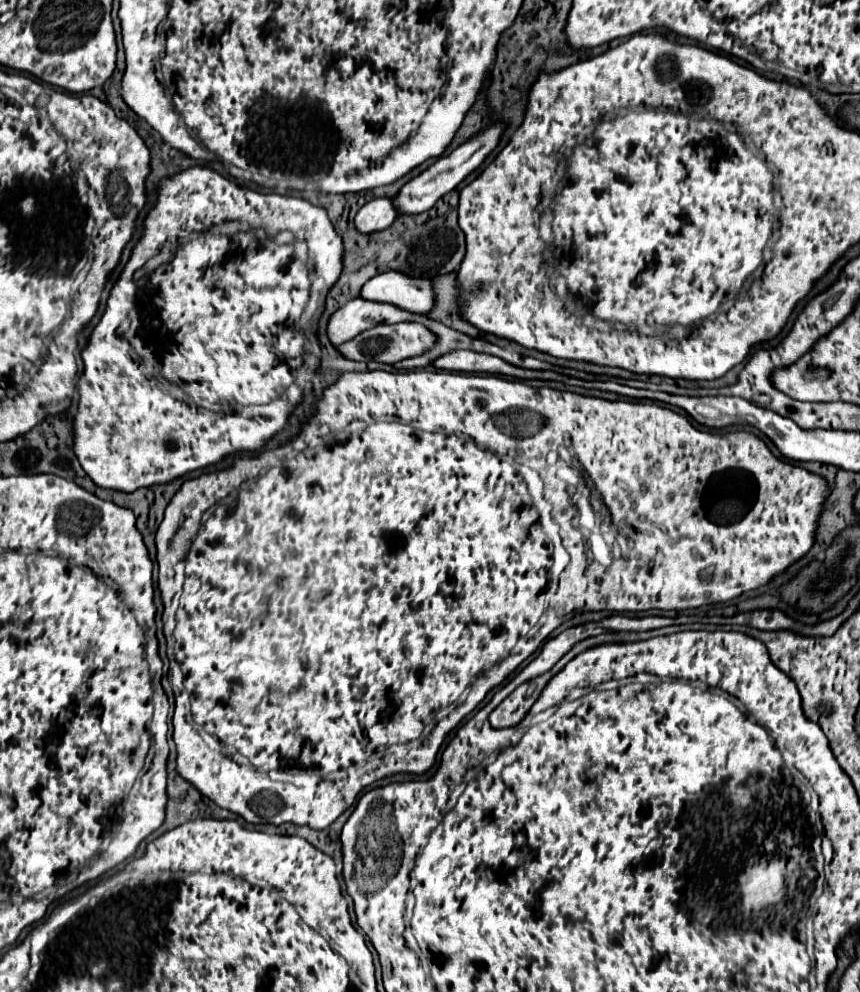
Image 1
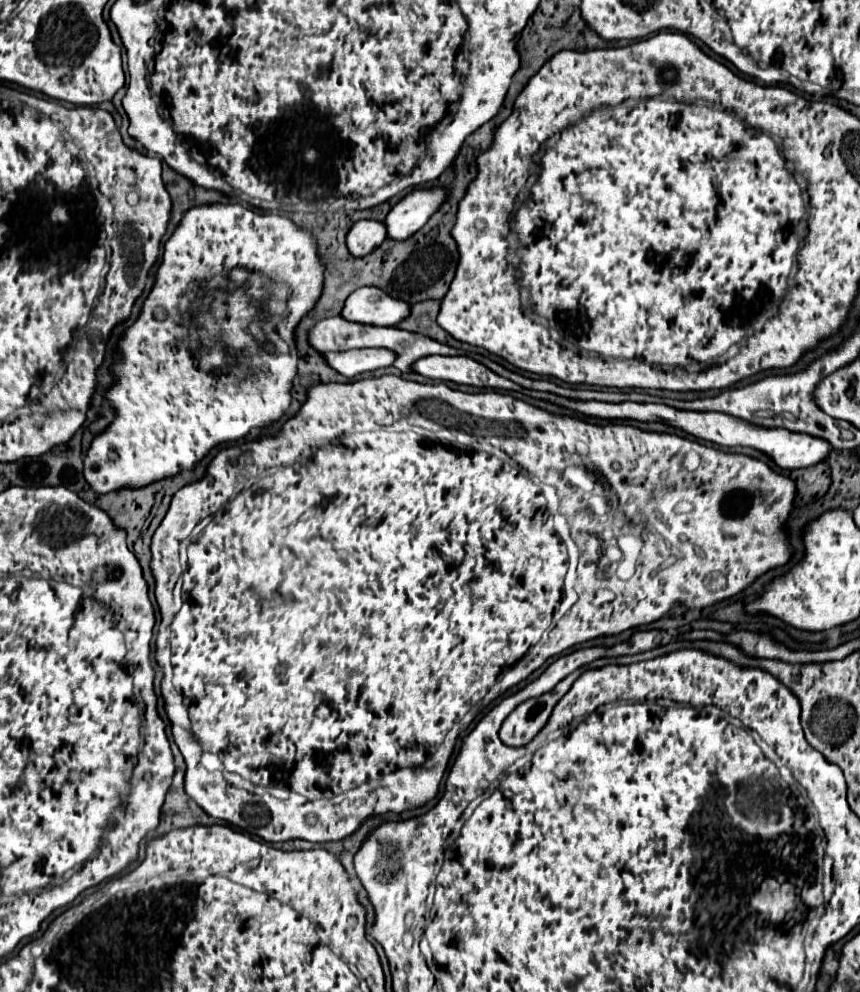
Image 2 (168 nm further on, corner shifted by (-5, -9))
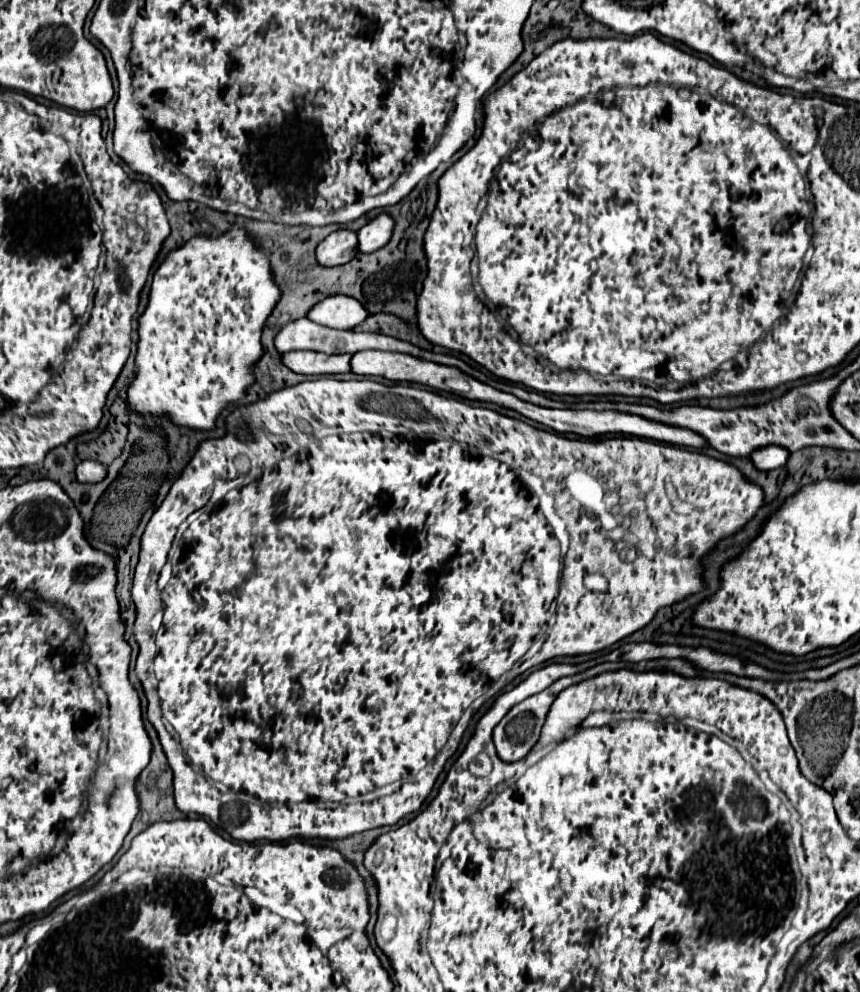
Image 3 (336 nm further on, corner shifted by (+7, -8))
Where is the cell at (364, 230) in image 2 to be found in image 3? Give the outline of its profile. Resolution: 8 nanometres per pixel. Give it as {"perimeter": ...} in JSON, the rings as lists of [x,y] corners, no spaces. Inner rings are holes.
{"perimeter":[[[337,229],[317,245],[315,257],[323,267],[335,267],[351,261],[357,255],[357,233],[349,229]]]}

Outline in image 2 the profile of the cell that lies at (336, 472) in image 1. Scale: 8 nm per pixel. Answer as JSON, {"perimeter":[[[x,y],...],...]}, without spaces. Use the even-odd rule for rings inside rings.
{"perimeter":[[[397,376],[363,378],[357,382],[345,382],[345,384],[337,384],[337,382],[317,384],[309,390],[307,402],[301,406],[297,416],[289,418],[277,436],[263,436],[259,442],[249,442],[245,446],[221,450],[209,464],[207,476],[203,480],[183,486],[173,496],[167,516],[163,518],[161,526],[153,534],[151,570],[153,570],[155,582],[157,582],[155,598],[157,598],[157,604],[161,610],[161,632],[157,638],[157,662],[165,672],[165,678],[161,682],[161,692],[165,698],[169,720],[173,722],[173,738],[175,738],[175,744],[179,746],[179,750],[185,758],[185,764],[187,764],[185,792],[209,816],[227,820],[227,822],[247,830],[249,834],[261,836],[267,842],[285,842],[285,840],[293,840],[293,838],[303,838],[309,842],[343,840],[345,836],[353,834],[365,818],[369,818],[373,814],[387,814],[387,812],[399,814],[399,812],[411,810],[415,806],[421,806],[437,794],[439,782],[441,782],[443,772],[449,762],[451,750],[445,750],[445,744],[441,744],[441,742],[445,742],[443,738],[453,728],[453,724],[459,722],[465,714],[475,714],[475,710],[471,710],[471,706],[475,706],[477,702],[481,702],[485,698],[489,700],[488,703],[481,703],[482,707],[484,706],[482,709],[484,709],[493,700],[525,680],[547,658],[561,654],[563,650],[567,650],[575,644],[581,644],[591,638],[605,636],[605,634],[619,634],[627,628],[651,624],[651,622],[659,620],[661,616],[665,616],[669,612],[671,604],[675,604],[675,602],[685,604],[687,608],[713,606],[721,600],[727,600],[727,598],[743,592],[765,572],[785,566],[795,552],[789,542],[789,534],[787,534],[787,520],[791,516],[795,496],[797,496],[795,482],[783,474],[773,472],[765,462],[761,462],[757,458],[751,458],[745,454],[721,452],[717,448],[703,446],[695,440],[687,440],[677,434],[647,432],[647,430],[641,430],[631,424],[589,424],[589,422],[573,418],[573,416],[551,414],[543,408],[537,408],[529,402],[523,402],[519,398],[513,398],[513,396],[501,394],[501,392],[469,394],[463,390],[451,390],[443,382],[422,384],[403,380]],[[459,436],[469,436],[469,440],[459,444],[461,442],[461,440],[457,440]],[[471,442],[475,442],[475,444],[471,444]],[[435,444],[439,444],[439,446],[435,446]],[[477,444],[491,444],[491,446],[477,448]],[[497,448],[501,448],[503,452]],[[311,450],[313,450],[313,454],[311,454]],[[689,450],[695,450],[701,456],[701,466],[693,474],[689,474],[689,470],[683,468],[683,456]],[[465,452],[469,452],[467,458],[465,458]],[[505,454],[509,458],[505,458]],[[591,459],[597,459],[597,468],[601,470],[601,474],[605,476],[609,486],[613,486],[613,490],[619,498],[619,504],[625,506],[627,520],[631,522],[631,518],[633,518],[633,522],[637,522],[641,528],[643,548],[637,558],[637,570],[635,570],[633,578],[622,580],[617,576],[618,562],[623,559],[624,554],[617,544],[612,510],[606,497],[602,494],[604,489],[596,486],[597,478],[593,476],[593,471],[583,465],[583,462],[591,461]],[[513,468],[517,472],[513,472]],[[255,470],[261,470],[259,480],[255,480]],[[491,470],[493,470],[493,474],[491,474]],[[561,470],[563,470],[563,474],[561,474]],[[609,478],[617,478],[617,480],[609,480]],[[245,480],[247,480],[247,484],[245,484]],[[549,482],[555,482],[555,484],[549,484]],[[599,490],[600,493],[597,493]],[[367,500],[369,500],[369,504],[367,504]],[[683,506],[687,506],[691,510],[681,512],[679,508],[683,508]],[[207,516],[211,516],[209,524],[199,532],[197,540],[192,542],[187,537],[195,526]],[[219,540],[221,540],[221,544],[219,544]],[[223,540],[225,540],[225,544],[223,544]],[[581,546],[585,546],[585,552],[591,554],[591,568],[607,568],[607,570],[613,570],[613,574],[617,576],[617,578],[609,578],[609,574],[605,574],[605,588],[615,594],[611,602],[595,604],[595,586],[581,584],[576,593],[575,586],[577,586],[577,576],[579,576],[576,573],[576,567],[579,572]],[[187,556],[189,556],[189,564],[187,564]],[[559,558],[563,558],[563,560],[559,560]],[[181,567],[185,571],[183,580],[179,578]],[[715,570],[725,574],[727,584],[725,584],[725,588],[713,592],[705,586],[705,576]],[[177,578],[179,579],[175,585]],[[182,593],[183,606],[177,612],[175,604],[173,604],[173,595],[182,595]],[[577,594],[579,594],[579,600]],[[173,616],[175,616],[175,620],[173,620]],[[544,631],[545,634],[543,634]],[[169,634],[171,634],[171,648],[169,648]],[[542,634],[543,638],[541,638]],[[167,654],[169,654],[171,662],[167,660]],[[413,668],[417,668],[417,670],[413,670]],[[499,676],[501,679],[497,682]],[[171,678],[173,678],[173,682],[171,682]],[[495,682],[497,683],[495,684]],[[493,684],[495,685],[493,686]],[[491,686],[493,687],[491,688]],[[489,688],[491,689],[489,690]],[[183,696],[187,698],[187,706],[185,706]],[[483,696],[485,697],[483,698]],[[469,710],[471,711],[469,712]],[[223,764],[229,772],[241,774],[245,780],[251,780],[255,786],[281,788],[283,796],[277,798],[271,792],[255,794],[255,792],[247,792],[243,788],[229,784],[223,778]],[[387,778],[389,778],[389,782],[387,782]],[[345,792],[349,792],[349,804],[325,804],[325,802],[331,802],[331,798],[335,798],[337,794],[345,794]],[[319,802],[323,802],[323,804],[319,804]],[[309,814],[315,814],[317,820],[309,822],[307,820]]]}

